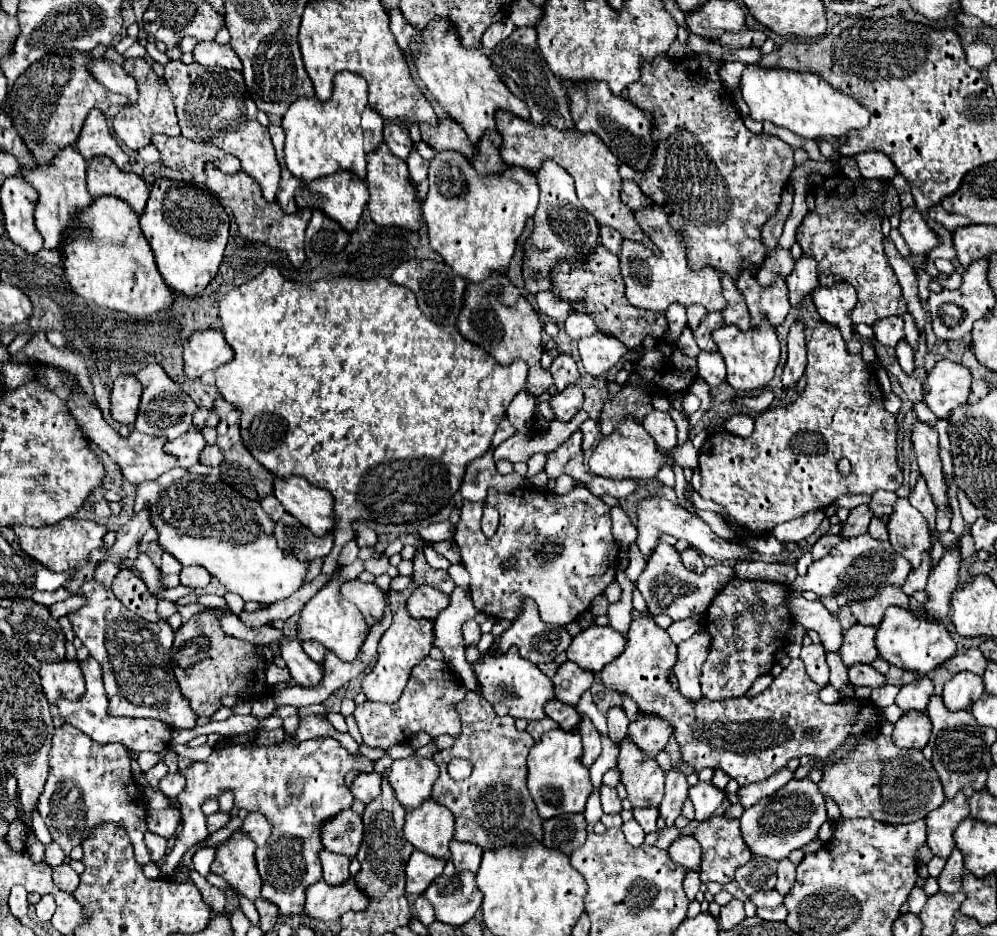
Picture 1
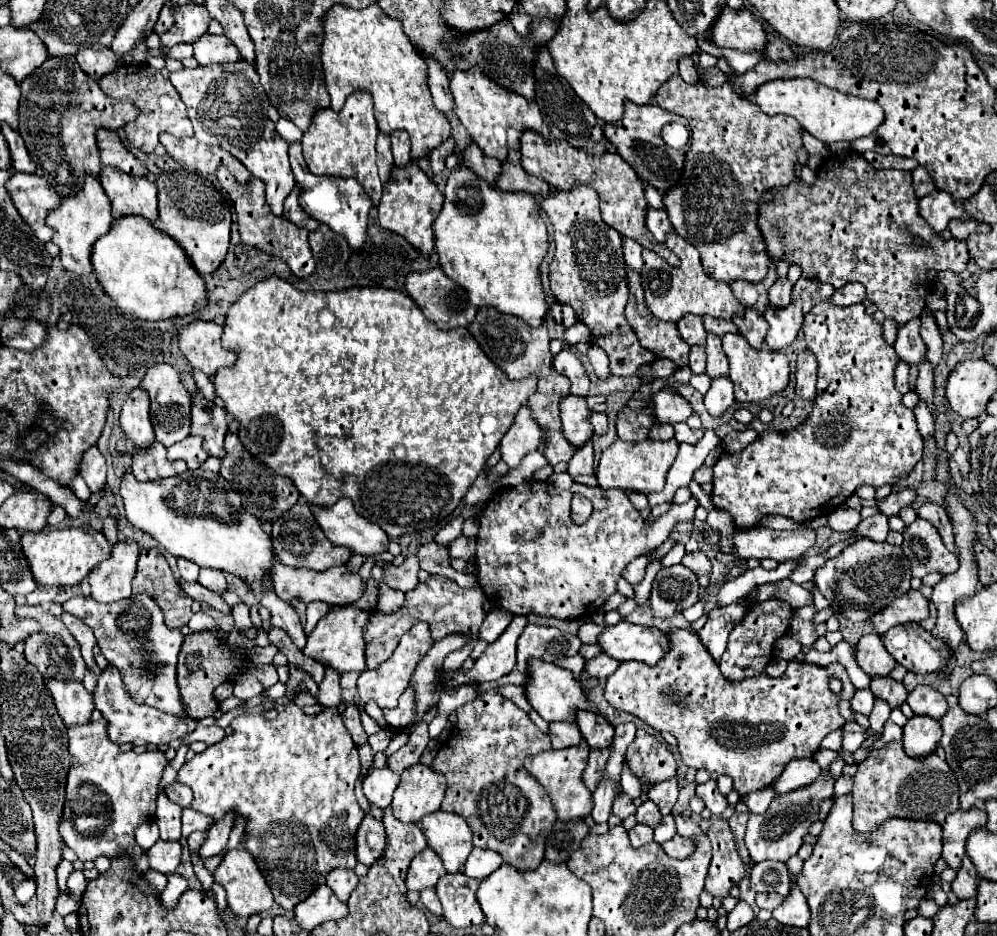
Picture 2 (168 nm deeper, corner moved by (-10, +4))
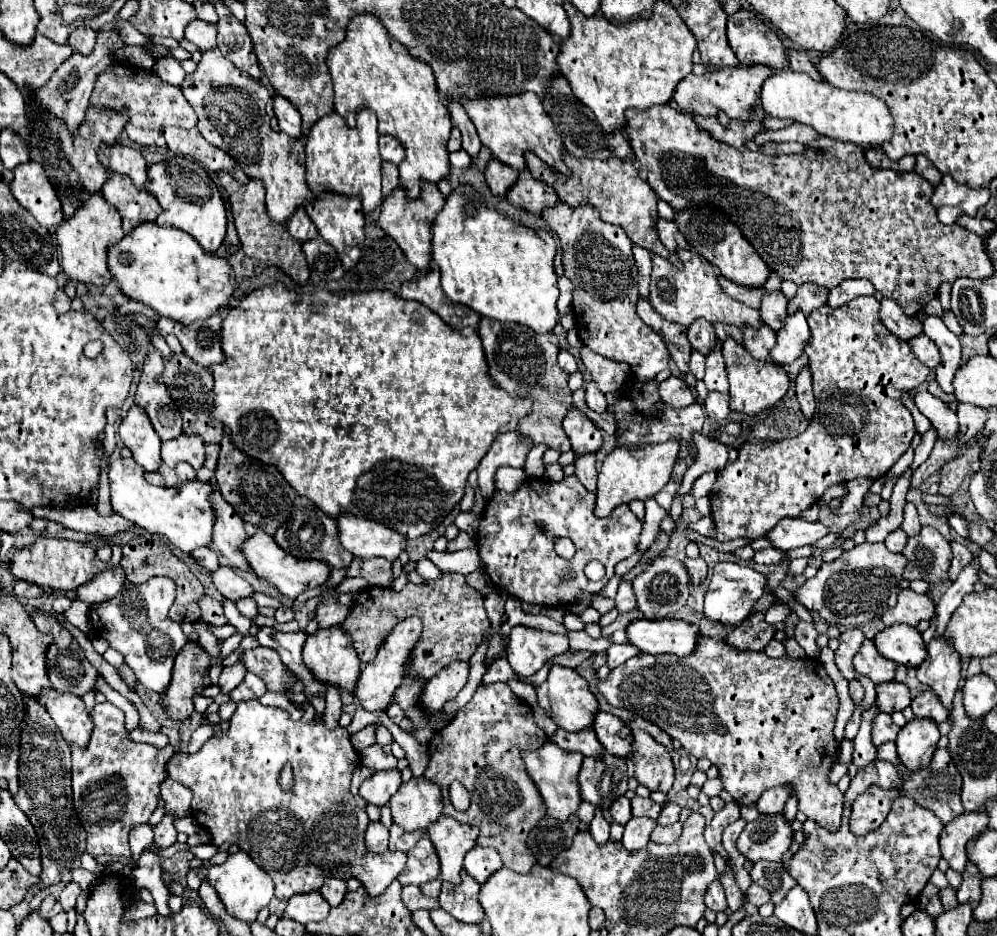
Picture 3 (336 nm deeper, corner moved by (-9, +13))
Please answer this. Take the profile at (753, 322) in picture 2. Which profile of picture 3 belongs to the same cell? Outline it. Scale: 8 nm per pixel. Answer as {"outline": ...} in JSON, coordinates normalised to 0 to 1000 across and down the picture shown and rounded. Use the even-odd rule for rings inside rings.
{"outline":[[[764,345],[764,349],[760,354],[756,354],[756,349],[744,349],[746,356],[746,371],[752,375],[754,381],[758,384],[772,384],[772,371],[776,371],[778,366],[778,356],[772,354],[772,349],[768,349],[768,345]]]}

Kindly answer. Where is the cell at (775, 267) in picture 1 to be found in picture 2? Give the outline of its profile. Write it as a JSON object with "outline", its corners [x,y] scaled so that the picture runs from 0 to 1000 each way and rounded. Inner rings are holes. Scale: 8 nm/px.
{"outline":[[[779,299],[771,308],[771,325],[775,329],[787,329],[793,323],[793,301],[791,299]]]}

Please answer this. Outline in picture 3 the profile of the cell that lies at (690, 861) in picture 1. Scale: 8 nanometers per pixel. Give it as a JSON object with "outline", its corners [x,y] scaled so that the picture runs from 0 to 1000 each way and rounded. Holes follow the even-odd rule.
{"outline":[[[676,879],[676,881],[672,881],[672,884],[658,884],[656,888],[654,888],[654,899],[656,901],[676,901],[680,894],[682,894],[682,890],[684,890],[684,879]]]}

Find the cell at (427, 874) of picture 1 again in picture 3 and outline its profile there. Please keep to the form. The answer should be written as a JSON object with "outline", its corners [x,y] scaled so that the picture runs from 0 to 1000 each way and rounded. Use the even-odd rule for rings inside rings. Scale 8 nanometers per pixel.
{"outline":[[[423,894],[411,909],[405,931],[399,935],[403,946],[423,946],[441,935],[439,913],[429,894]]]}

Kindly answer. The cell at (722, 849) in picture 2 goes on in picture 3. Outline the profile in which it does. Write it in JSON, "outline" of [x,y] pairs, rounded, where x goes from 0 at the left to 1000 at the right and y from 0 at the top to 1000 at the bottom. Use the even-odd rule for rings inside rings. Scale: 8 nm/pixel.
{"outline":[[[722,941],[712,943],[710,952],[708,952],[708,969],[712,969],[714,973],[726,973],[728,971],[728,958],[726,958],[726,948]]]}

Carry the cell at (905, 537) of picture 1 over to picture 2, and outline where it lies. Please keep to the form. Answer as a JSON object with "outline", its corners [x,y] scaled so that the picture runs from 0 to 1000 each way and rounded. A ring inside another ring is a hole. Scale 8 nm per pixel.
{"outline":[[[920,553],[906,568],[906,592],[914,598],[914,615],[926,618],[932,611],[956,613],[962,607],[962,598],[954,592],[946,579],[938,562],[930,556]]]}

